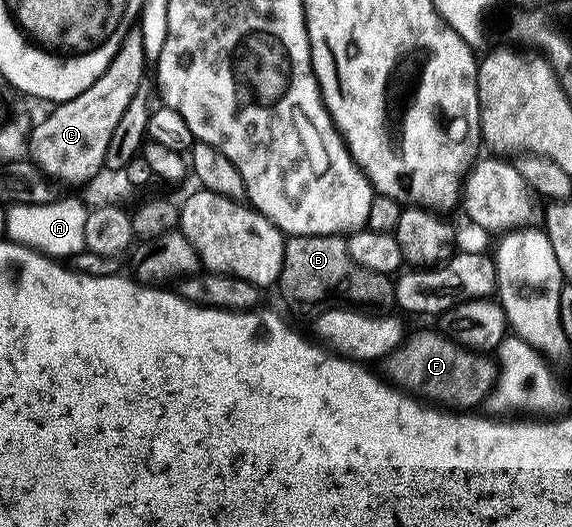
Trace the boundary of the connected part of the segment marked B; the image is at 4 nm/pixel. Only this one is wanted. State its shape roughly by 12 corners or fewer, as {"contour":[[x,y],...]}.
{"contour":[[291,235],[276,291],[313,316],[395,310],[394,279],[341,235]]}

